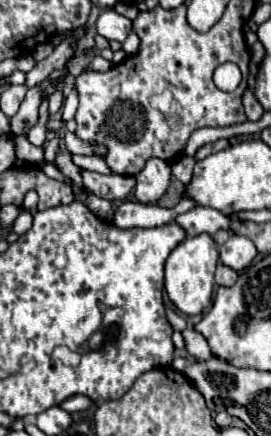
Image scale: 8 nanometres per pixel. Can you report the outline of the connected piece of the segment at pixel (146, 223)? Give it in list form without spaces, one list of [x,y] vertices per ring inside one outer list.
[[[183,199],[177,207],[171,207],[171,209],[157,207],[157,205],[143,205],[143,203],[123,201],[123,203],[117,203],[117,207],[115,207],[113,223],[119,229],[159,227],[159,225],[165,225],[165,223],[173,221],[177,215],[181,215],[181,213],[193,209],[193,207],[197,207],[197,203],[193,203],[193,199]]]

